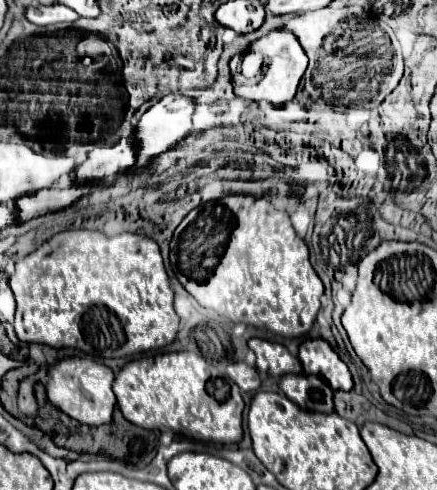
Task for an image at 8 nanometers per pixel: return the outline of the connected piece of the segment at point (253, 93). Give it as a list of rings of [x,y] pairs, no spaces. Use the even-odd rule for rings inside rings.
[[[272,30],[268,36],[264,36],[260,42],[256,42],[250,50],[260,52],[258,56],[264,58],[264,64],[260,64],[258,68],[264,68],[264,74],[260,74],[258,80],[242,80],[240,84],[234,84],[234,94],[252,102],[260,102],[266,100],[272,106],[282,106],[286,102],[290,102],[296,94],[296,88],[300,84],[300,78],[308,66],[308,58],[302,50],[302,46],[298,44],[296,36],[290,32],[282,32],[282,30]]]

